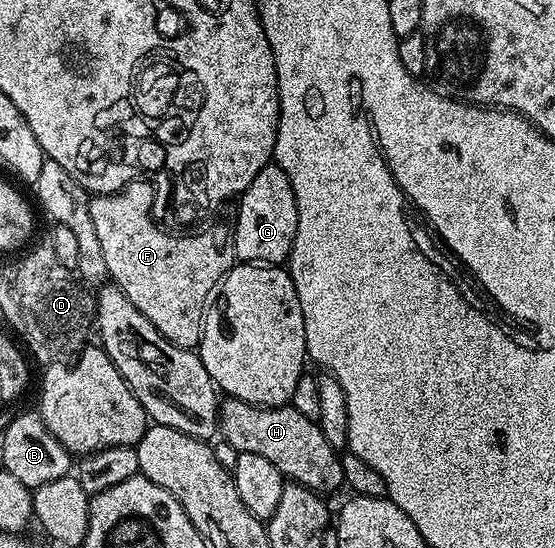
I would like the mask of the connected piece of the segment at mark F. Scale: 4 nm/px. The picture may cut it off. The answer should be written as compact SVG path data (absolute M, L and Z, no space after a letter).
M145 180L126 182L115 194L90 197L89 211L112 285L118 286L171 344L184 350L200 347L207 303L237 258L232 229L170 232L162 228L154 217L155 191Z

